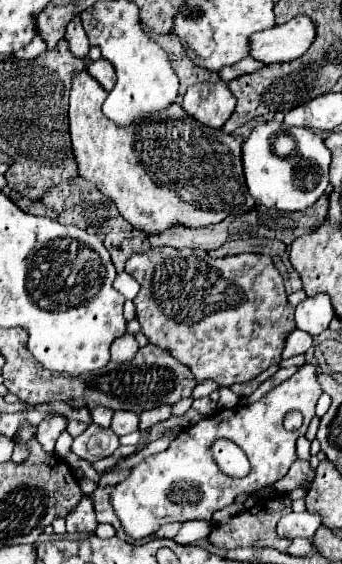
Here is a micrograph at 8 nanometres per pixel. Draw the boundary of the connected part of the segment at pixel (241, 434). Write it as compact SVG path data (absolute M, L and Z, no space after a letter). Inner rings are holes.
M301 366L289 380L275 386L269 394L249 406L235 406L215 412L211 418L185 428L177 440L165 452L145 458L141 464L131 468L131 474L113 486L111 506L125 528L125 534L133 540L147 538L155 534L163 524L187 522L187 520L211 520L213 512L233 504L239 494L255 492L281 480L291 464L297 460L295 440L305 436L311 418L315 416L315 404L323 394L317 386L315 366ZM289 410L301 410L305 422L299 430L287 432L283 428L283 418ZM217 438L235 442L251 462L251 472L245 478L231 478L223 474L213 460L211 444Z

